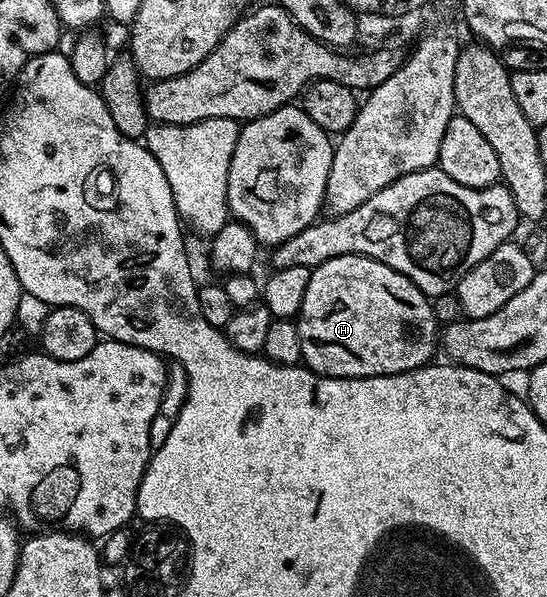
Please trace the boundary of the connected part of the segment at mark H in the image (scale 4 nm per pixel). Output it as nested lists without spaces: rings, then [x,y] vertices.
[[[338,256],[329,258],[311,269],[305,302],[301,302],[297,323],[302,363],[318,376],[365,378],[392,376],[426,368],[437,352],[437,328],[432,301],[405,274],[385,266],[368,256]]]

